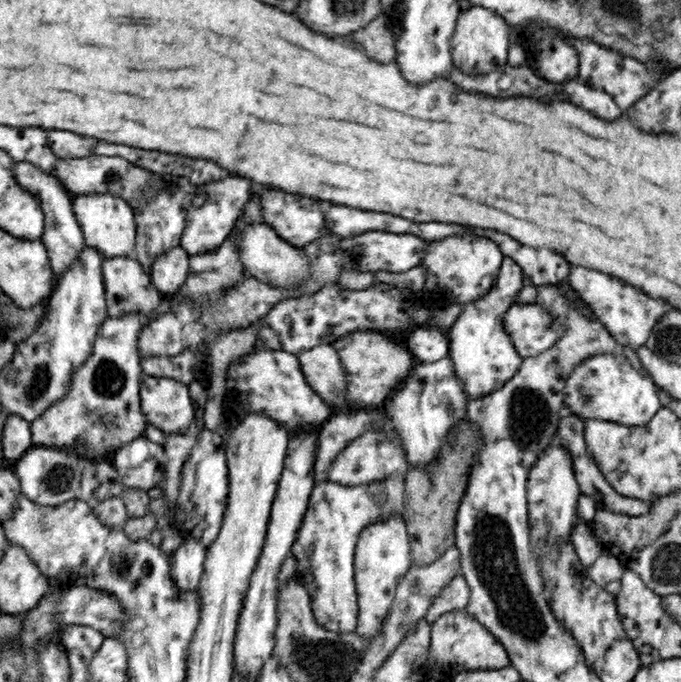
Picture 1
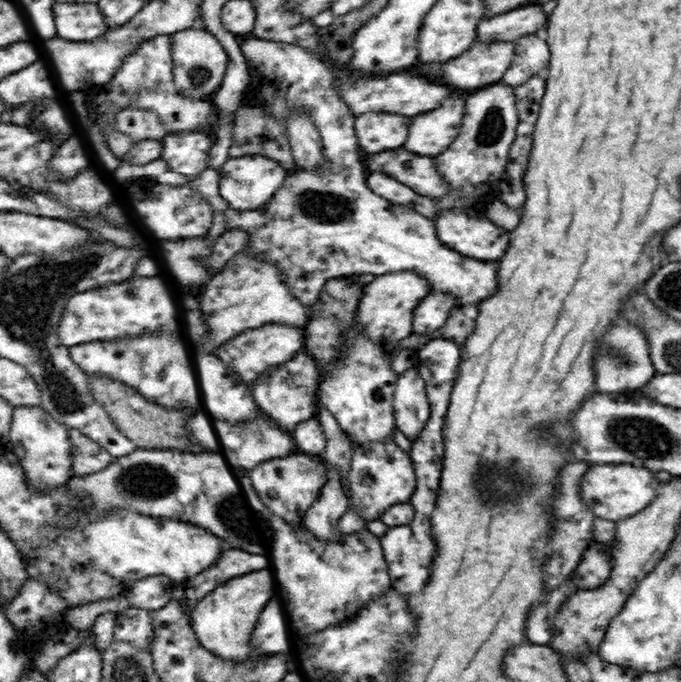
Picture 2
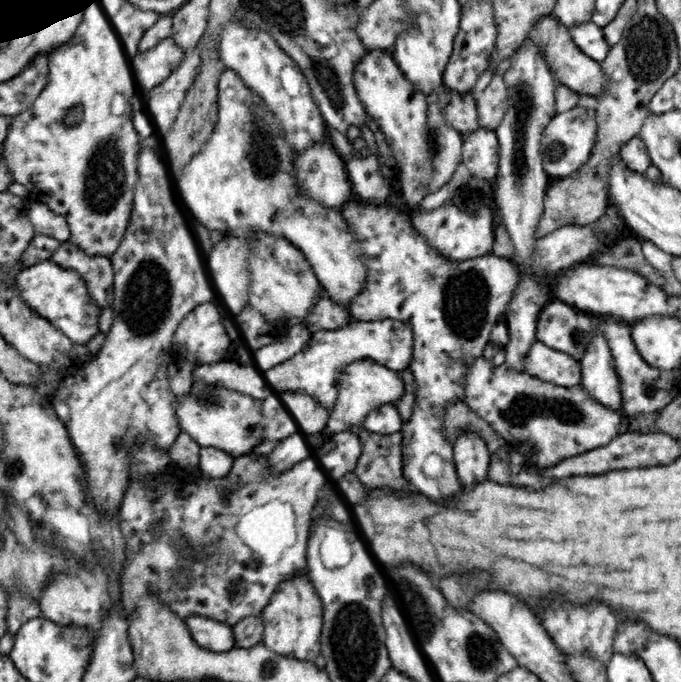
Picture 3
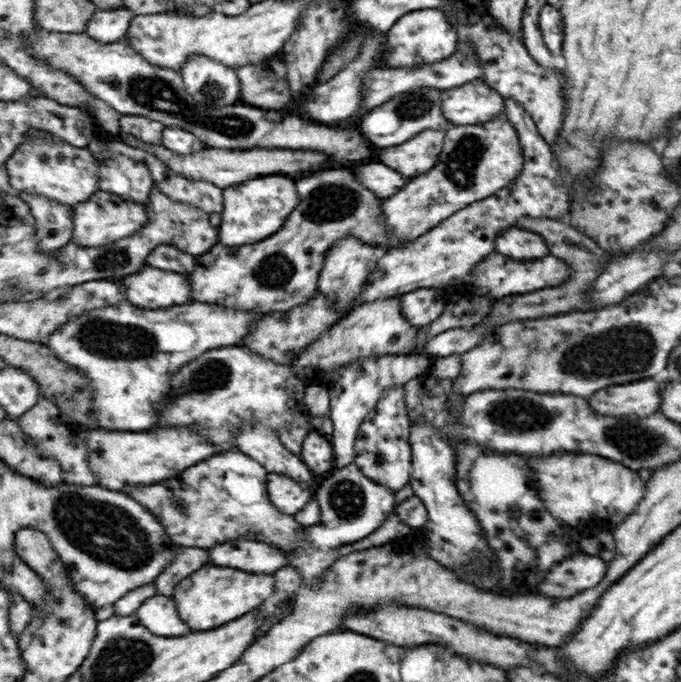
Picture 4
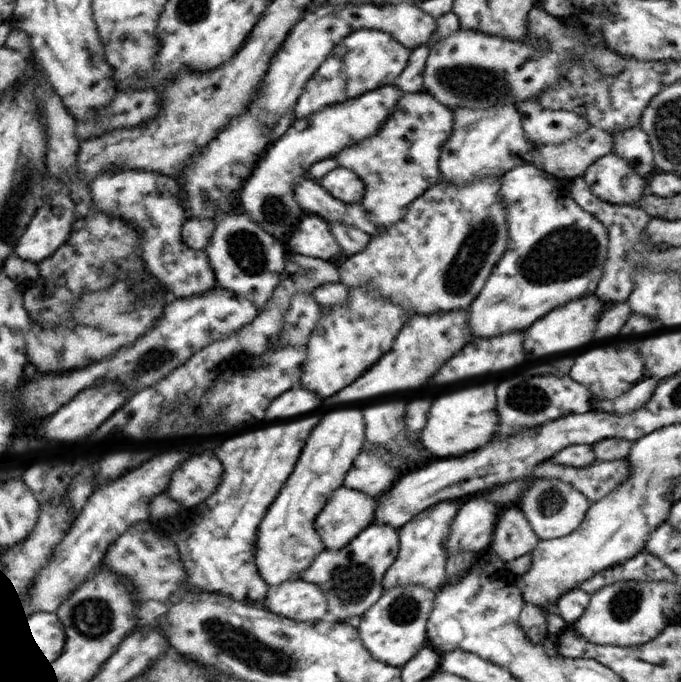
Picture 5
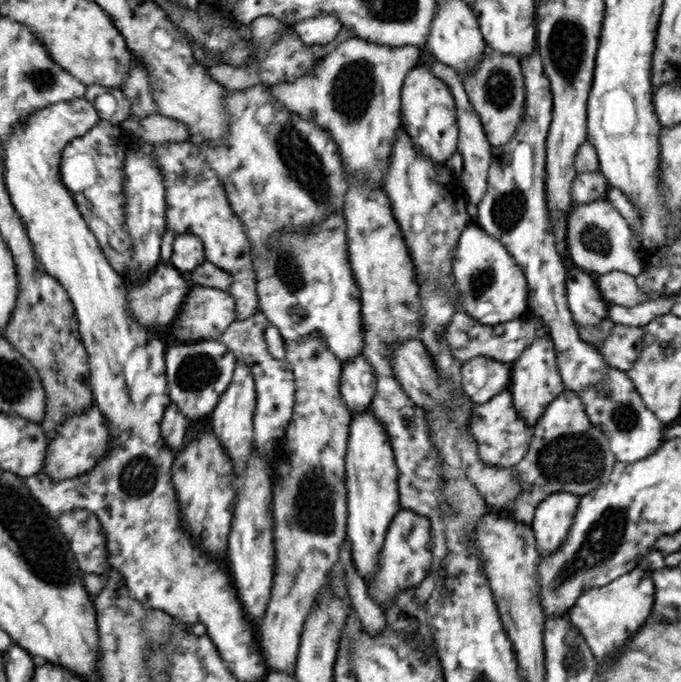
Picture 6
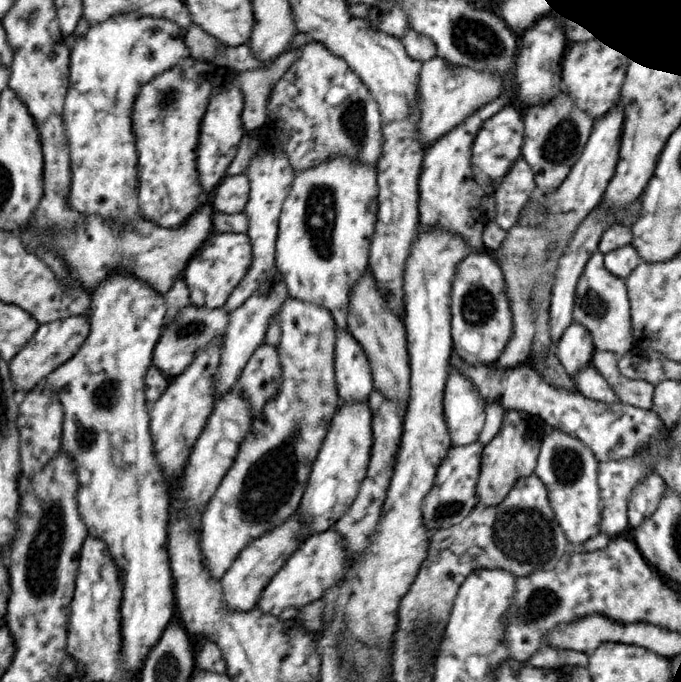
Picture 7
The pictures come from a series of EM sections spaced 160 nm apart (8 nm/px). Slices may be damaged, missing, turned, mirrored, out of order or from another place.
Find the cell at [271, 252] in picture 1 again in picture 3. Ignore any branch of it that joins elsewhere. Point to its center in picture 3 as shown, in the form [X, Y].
[364, 387]

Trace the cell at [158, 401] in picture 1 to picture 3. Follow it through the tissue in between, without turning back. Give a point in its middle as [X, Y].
[461, 232]

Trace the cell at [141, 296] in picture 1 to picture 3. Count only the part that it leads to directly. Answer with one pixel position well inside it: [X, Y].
[566, 330]

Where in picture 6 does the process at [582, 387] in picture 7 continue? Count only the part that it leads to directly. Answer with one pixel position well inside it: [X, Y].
[639, 316]

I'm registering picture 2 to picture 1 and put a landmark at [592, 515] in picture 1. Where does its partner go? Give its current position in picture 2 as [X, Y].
[178, 586]

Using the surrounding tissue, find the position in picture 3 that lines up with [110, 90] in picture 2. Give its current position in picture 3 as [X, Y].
[525, 70]

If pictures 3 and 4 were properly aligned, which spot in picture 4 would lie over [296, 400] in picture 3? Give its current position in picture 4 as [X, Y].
[373, 394]

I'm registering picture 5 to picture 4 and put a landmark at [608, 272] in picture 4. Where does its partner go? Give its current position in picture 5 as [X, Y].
[114, 492]

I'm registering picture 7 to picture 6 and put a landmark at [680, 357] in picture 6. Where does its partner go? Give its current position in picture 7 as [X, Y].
[645, 459]

